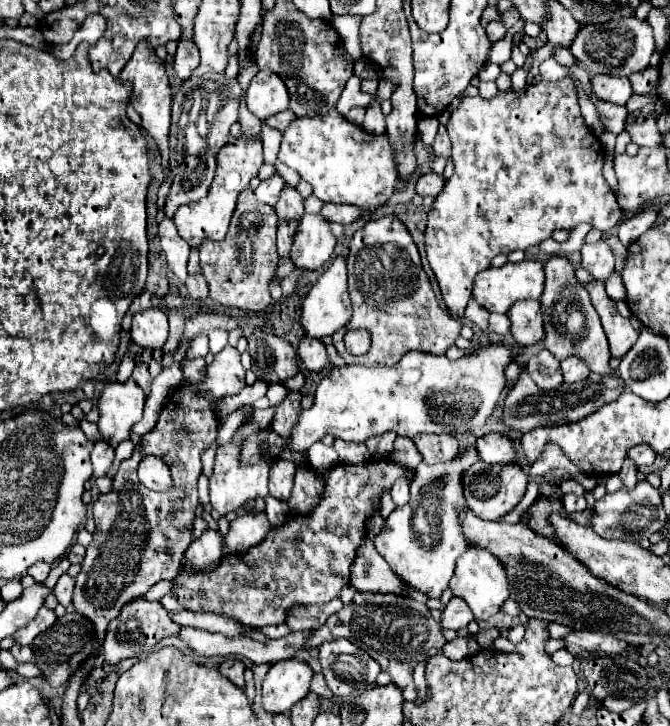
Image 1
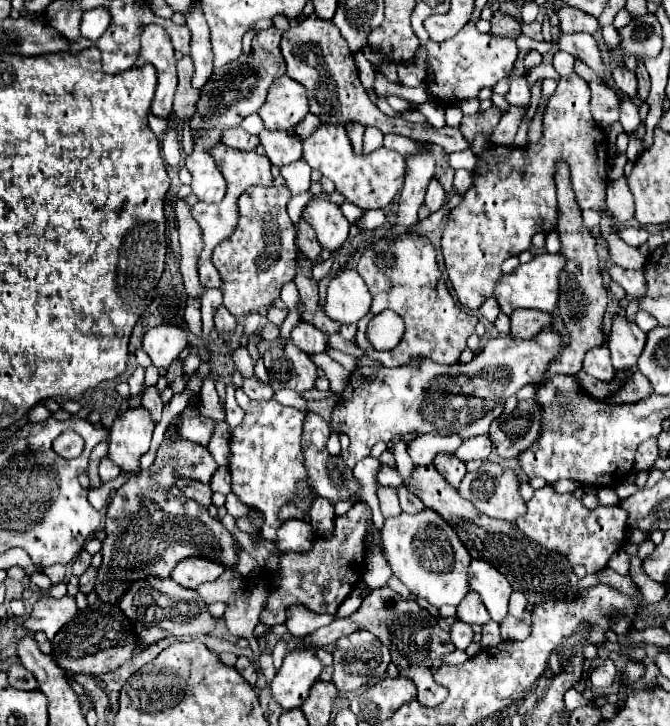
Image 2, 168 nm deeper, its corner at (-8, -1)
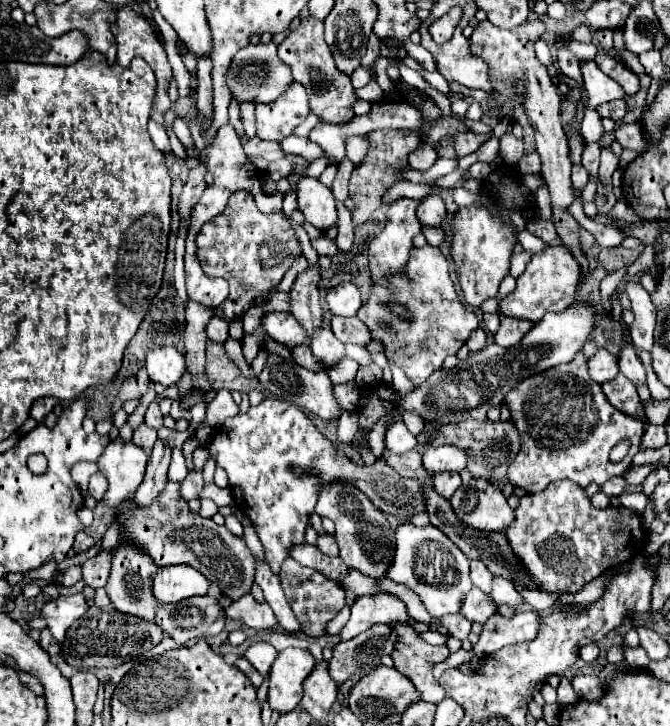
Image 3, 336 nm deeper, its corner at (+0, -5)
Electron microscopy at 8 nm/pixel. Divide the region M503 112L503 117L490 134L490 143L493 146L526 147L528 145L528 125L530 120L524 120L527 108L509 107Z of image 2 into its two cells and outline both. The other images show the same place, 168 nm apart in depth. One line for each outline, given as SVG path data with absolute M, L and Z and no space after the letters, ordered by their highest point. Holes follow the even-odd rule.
M509 107L508 111L503 112L503 117L490 134L490 143L493 146L513 146L516 132L527 115L527 108Z
M532 118L530 120L524 120L521 121L521 124L519 125L519 129L516 132L516 137L514 138L514 142L512 143L514 147L526 147L528 145L528 125L530 124L530 121L532 121Z

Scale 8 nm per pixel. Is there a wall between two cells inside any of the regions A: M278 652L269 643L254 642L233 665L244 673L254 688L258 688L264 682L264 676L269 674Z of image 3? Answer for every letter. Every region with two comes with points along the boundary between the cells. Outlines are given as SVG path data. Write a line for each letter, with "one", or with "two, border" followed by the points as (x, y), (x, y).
A: two, border (244, 656), (253, 666), (263, 676)

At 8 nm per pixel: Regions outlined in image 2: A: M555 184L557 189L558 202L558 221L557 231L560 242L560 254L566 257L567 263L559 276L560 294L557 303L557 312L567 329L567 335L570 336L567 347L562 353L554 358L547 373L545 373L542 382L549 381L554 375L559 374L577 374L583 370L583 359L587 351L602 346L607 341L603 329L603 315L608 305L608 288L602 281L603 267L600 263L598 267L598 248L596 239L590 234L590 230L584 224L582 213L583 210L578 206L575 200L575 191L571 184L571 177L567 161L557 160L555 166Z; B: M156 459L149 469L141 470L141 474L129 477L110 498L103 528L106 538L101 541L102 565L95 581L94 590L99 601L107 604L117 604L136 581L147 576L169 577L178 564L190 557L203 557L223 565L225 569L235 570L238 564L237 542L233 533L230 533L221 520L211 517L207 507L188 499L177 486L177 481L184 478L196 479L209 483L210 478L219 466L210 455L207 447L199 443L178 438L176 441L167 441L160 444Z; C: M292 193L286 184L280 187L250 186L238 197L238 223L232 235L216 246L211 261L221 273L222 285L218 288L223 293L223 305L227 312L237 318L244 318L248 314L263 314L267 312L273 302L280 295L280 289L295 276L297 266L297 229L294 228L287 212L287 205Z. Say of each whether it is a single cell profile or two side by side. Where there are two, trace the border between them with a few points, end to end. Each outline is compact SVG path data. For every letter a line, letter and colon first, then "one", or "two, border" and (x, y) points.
A: one
B: one
C: one

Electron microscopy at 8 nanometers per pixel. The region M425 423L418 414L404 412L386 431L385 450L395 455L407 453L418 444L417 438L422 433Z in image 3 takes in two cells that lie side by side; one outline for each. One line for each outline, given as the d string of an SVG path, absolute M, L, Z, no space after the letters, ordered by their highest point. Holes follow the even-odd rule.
M404 412L400 420L404 421L406 427L414 437L419 437L419 433L422 433L423 427L425 427L425 423L422 418L418 416L418 414L414 412Z
M400 418L386 431L385 441L385 450L395 455L407 453L418 444L417 437L408 431L406 424Z

